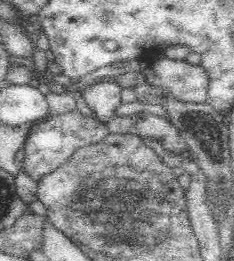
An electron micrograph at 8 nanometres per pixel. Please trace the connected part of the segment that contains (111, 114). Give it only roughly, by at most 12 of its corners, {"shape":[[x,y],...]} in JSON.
{"shape":[[102,78],[82,91],[92,115],[106,126],[122,112],[122,87]]}

